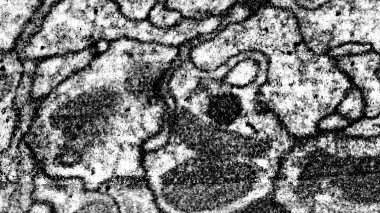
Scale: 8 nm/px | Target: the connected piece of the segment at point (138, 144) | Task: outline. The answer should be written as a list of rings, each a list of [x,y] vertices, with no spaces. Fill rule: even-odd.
[[[116,39],[104,53],[98,53],[92,63],[88,63],[82,71],[70,75],[60,85],[56,85],[40,103],[38,113],[32,121],[30,131],[24,135],[24,141],[32,149],[36,161],[48,177],[78,177],[84,181],[88,191],[98,189],[102,183],[110,179],[144,179],[142,167],[142,143],[154,137],[164,123],[166,105],[164,103],[148,103],[148,95],[142,95],[146,87],[152,87],[160,77],[168,71],[170,63],[178,59],[178,47],[166,47],[160,43],[142,43],[136,39]],[[64,149],[72,149],[80,153],[80,161],[74,165],[58,163],[58,155]]]

